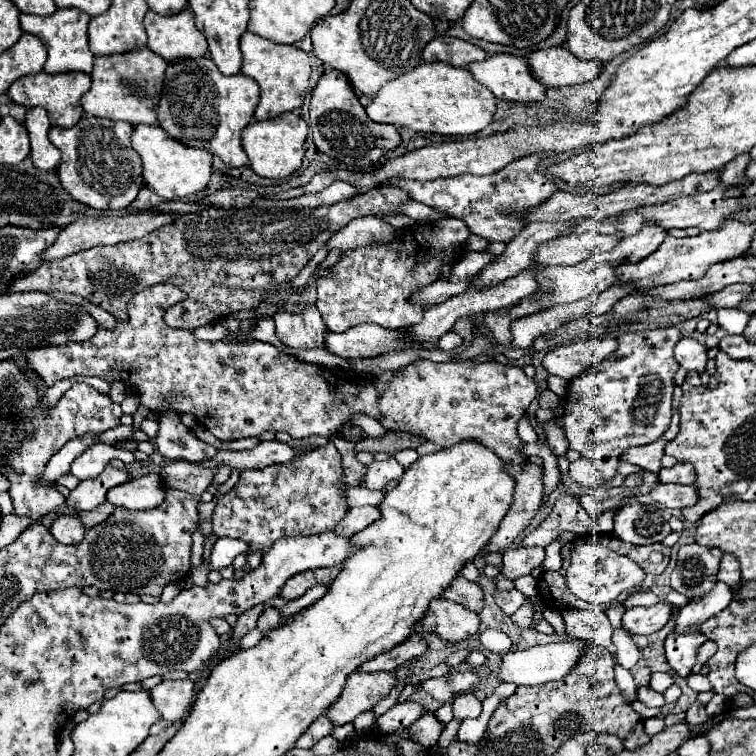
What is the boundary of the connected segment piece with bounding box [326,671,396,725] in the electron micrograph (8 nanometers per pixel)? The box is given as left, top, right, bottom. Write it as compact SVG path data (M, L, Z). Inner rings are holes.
M392 671L378 673L354 673L346 681L346 687L326 715L334 719L334 725L344 725L354 721L360 713L370 711L382 697L386 697L396 685L396 675Z

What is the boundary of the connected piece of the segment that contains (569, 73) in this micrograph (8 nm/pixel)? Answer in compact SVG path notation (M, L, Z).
M550 47L534 51L528 57L532 75L544 87L562 87L588 83L600 73L598 61L582 61L574 57L566 47Z

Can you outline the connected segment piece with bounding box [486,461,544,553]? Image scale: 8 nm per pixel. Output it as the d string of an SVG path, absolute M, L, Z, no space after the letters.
M526 461L522 465L516 463L504 463L504 469L510 477L514 477L514 501L506 513L506 517L502 519L498 531L494 533L494 537L488 541L486 549L488 551L504 551L512 545L512 541L524 533L524 529L530 525L530 521L534 519L540 501L542 501L542 491L544 491L544 483L542 483L542 467Z

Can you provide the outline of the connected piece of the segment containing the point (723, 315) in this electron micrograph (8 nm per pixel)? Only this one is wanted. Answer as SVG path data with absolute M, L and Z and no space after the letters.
M720 309L718 311L718 325L730 333L730 335L738 335L746 329L746 323L748 323L748 315L738 311L738 309Z

